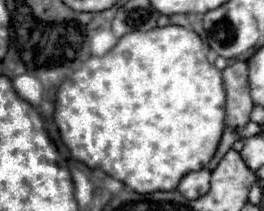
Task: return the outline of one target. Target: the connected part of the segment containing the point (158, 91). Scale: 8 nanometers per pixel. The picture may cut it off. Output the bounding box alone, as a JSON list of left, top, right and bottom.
[55,26,225,194]

